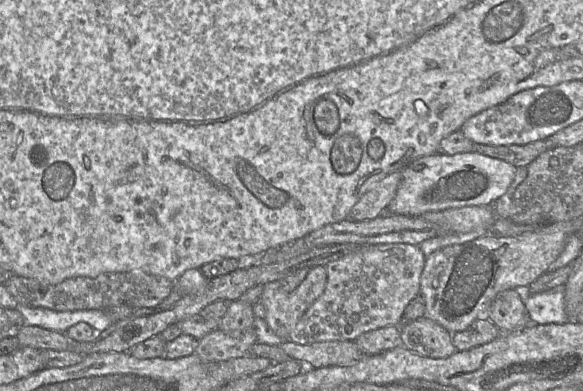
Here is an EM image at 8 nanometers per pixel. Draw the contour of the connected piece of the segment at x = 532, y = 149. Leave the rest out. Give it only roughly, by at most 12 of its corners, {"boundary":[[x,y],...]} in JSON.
{"boundary":[[543,139],[523,145],[474,145],[474,151],[516,167],[555,148]]}

